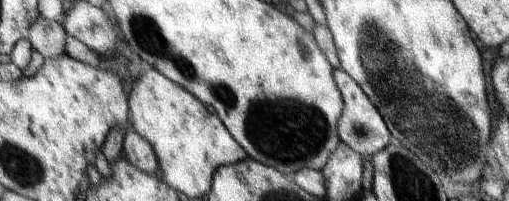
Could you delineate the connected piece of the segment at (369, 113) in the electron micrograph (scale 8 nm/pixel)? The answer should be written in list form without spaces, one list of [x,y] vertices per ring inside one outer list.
[[[338,68],[333,71],[332,75],[334,75],[334,81],[336,81],[336,87],[340,89],[342,101],[344,101],[342,117],[340,117],[338,127],[336,127],[336,133],[338,133],[341,142],[344,145],[348,145],[350,149],[354,149],[356,153],[360,153],[360,157],[363,157],[363,155],[374,155],[382,151],[390,144],[390,139],[392,139],[392,134],[388,131],[384,118],[378,113],[378,109],[370,103],[370,99],[362,93],[362,89],[358,87],[358,84],[346,71]]]

